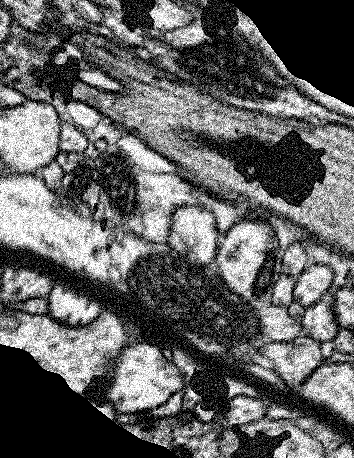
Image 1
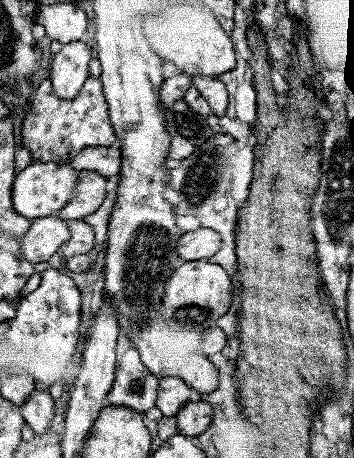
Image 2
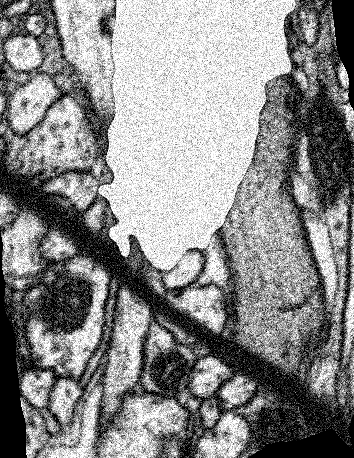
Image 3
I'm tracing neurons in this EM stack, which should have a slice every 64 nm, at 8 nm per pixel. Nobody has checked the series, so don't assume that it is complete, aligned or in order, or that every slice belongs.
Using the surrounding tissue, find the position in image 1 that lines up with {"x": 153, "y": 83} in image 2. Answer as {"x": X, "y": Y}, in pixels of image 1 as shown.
{"x": 41, "y": 196}

